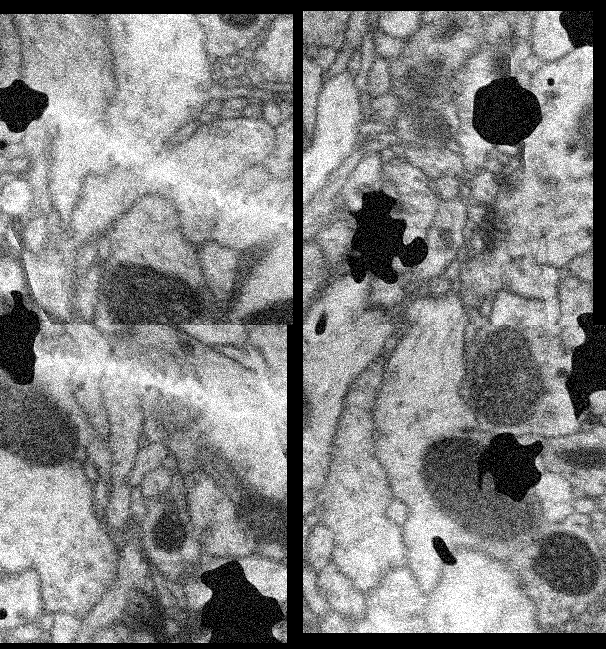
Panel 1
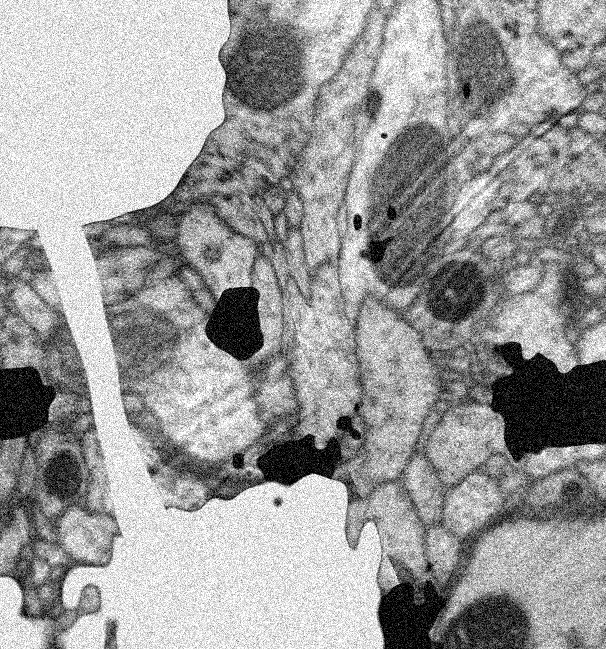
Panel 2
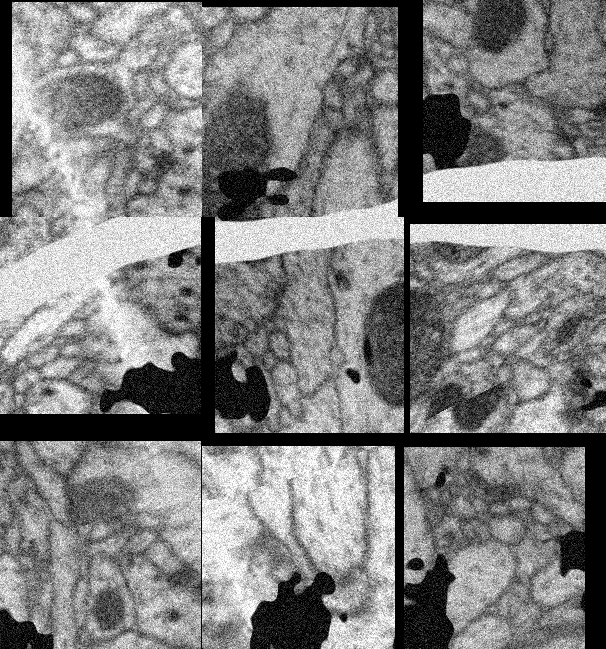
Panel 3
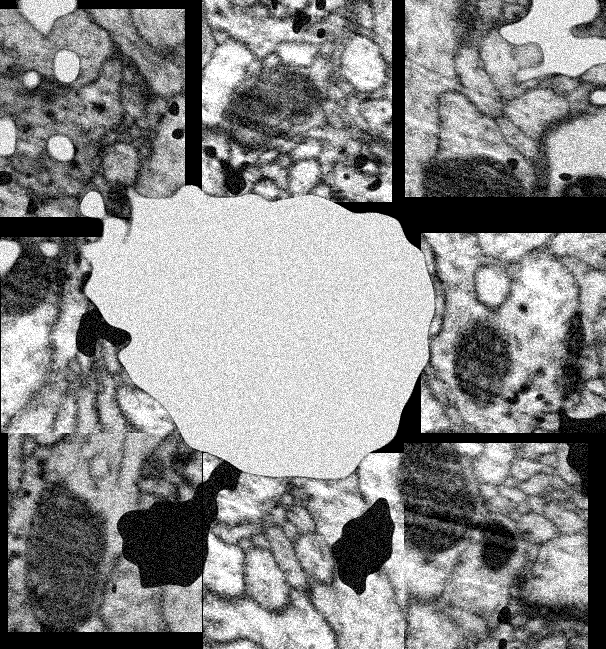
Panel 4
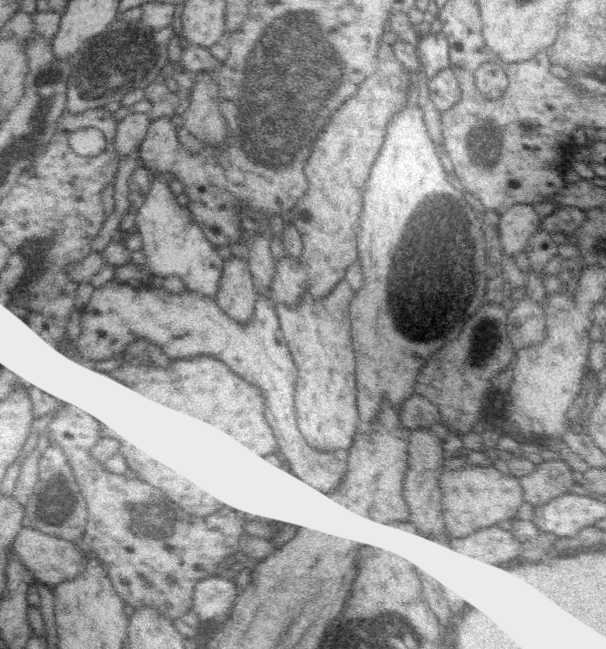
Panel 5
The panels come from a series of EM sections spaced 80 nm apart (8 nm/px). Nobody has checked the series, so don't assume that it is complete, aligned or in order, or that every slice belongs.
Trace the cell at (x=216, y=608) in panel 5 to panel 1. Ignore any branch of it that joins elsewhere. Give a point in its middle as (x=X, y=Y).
(x=16, y=198)

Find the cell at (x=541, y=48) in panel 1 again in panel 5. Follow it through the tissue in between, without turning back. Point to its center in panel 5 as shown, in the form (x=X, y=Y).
(x=203, y=15)

